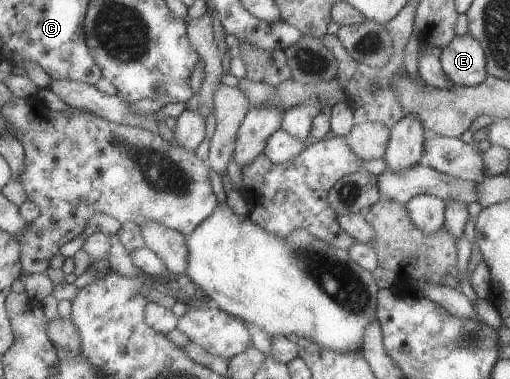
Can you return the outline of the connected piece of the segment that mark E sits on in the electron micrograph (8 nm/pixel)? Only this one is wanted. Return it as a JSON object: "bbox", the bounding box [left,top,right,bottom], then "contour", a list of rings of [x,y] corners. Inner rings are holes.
{"bbox":[438,32,486,87],"contour":[[[468,32],[455,35],[438,55],[443,72],[455,85],[472,87],[486,79],[483,47]]]}

